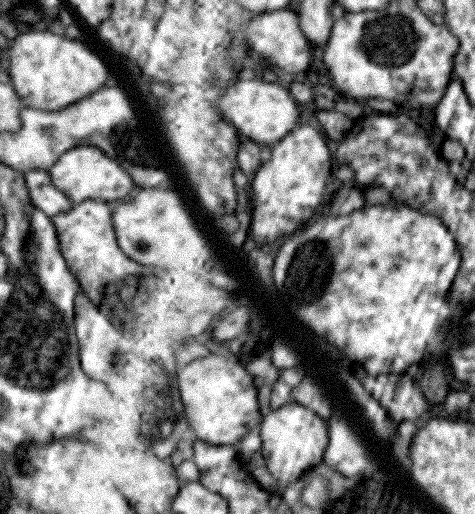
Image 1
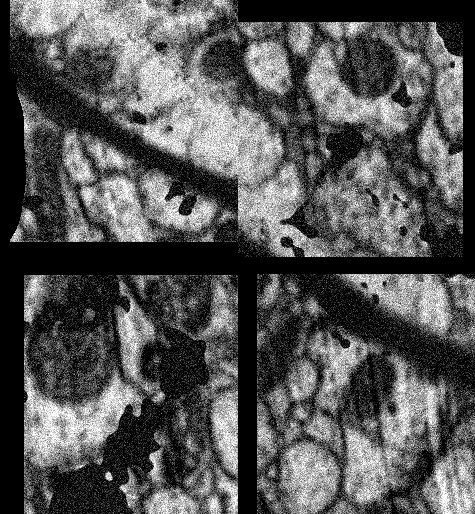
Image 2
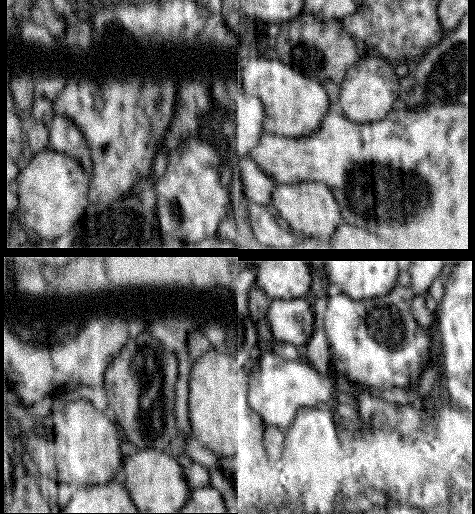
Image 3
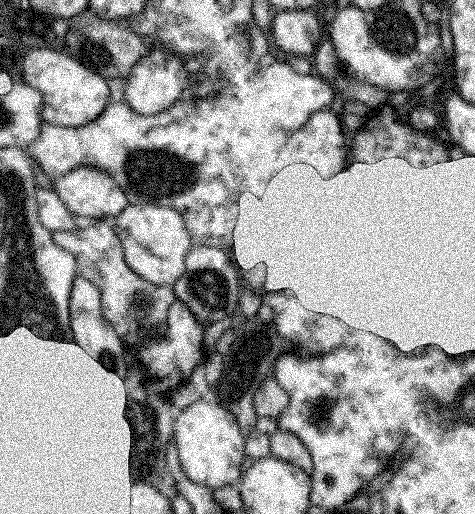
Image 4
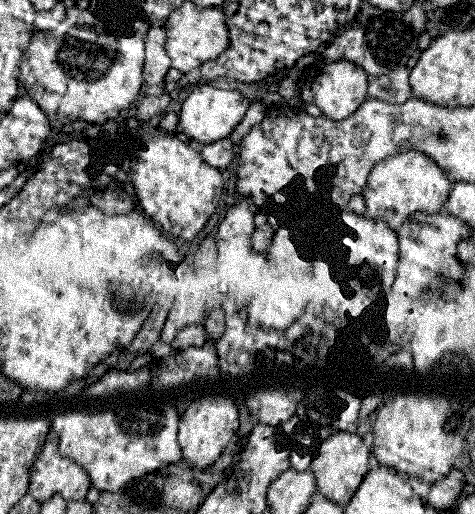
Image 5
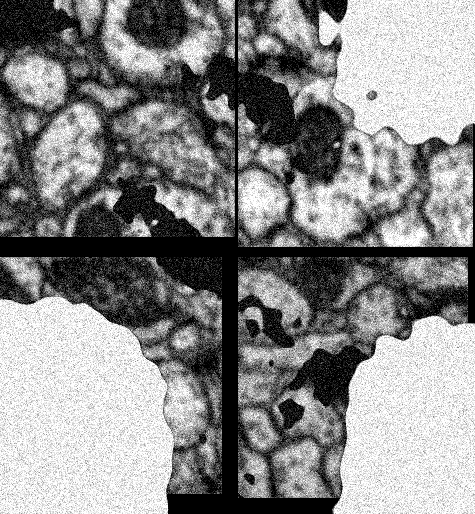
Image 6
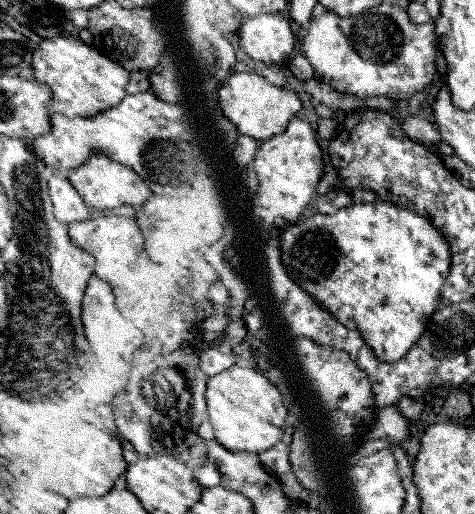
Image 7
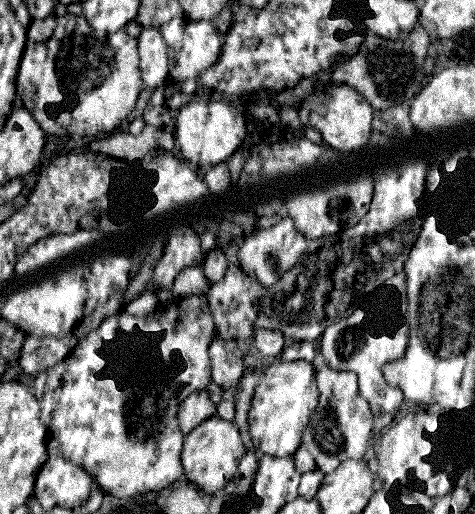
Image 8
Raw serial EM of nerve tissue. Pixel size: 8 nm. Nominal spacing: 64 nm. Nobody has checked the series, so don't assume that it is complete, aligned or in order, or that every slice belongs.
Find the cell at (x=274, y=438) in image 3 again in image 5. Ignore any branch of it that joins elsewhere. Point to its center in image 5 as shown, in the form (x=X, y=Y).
(x=218, y=155)

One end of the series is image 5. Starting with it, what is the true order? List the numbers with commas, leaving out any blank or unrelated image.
5, 8, 6, 1, 2, 7, 4, 3

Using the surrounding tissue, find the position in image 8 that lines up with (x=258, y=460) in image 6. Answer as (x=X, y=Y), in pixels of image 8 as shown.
(x=432, y=175)

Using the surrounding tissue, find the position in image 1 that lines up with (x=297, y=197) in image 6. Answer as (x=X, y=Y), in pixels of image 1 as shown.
(x=332, y=432)

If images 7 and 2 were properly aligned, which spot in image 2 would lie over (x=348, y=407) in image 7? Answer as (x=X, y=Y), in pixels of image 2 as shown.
(x=435, y=389)

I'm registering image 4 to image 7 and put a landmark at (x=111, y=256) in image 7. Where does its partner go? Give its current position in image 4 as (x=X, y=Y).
(x=92, y=263)

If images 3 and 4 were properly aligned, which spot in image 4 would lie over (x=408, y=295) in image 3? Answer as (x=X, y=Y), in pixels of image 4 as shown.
(x=418, y=3)

